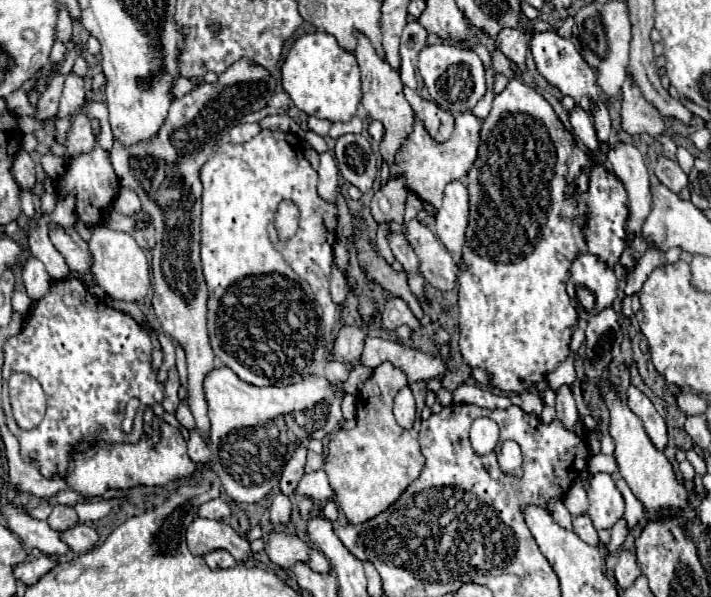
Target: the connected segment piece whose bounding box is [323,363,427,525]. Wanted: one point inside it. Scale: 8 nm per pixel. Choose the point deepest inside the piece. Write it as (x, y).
(369, 467)

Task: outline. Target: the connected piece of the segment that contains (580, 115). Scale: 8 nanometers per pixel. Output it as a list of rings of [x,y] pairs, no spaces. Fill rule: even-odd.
[[[575,107],[571,113],[569,113],[569,121],[571,121],[571,127],[575,131],[575,135],[581,139],[581,143],[595,151],[599,147],[599,141],[597,141],[597,135],[595,135],[595,127],[593,127],[593,121],[589,119],[589,115],[581,109],[581,107]]]

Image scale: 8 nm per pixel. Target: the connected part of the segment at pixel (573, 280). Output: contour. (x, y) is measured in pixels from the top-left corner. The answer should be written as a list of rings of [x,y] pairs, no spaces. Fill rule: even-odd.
[[[579,253],[571,265],[571,277],[567,281],[567,293],[577,311],[583,311],[577,299],[577,287],[587,287],[595,295],[595,309],[601,311],[613,303],[617,297],[617,277],[607,263],[597,255]]]

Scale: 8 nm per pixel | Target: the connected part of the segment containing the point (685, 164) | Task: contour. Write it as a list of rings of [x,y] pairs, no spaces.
[[[679,147],[679,151],[677,151],[677,163],[681,165],[681,169],[683,169],[685,173],[689,173],[691,167],[693,167],[693,155],[691,155],[687,149]]]

